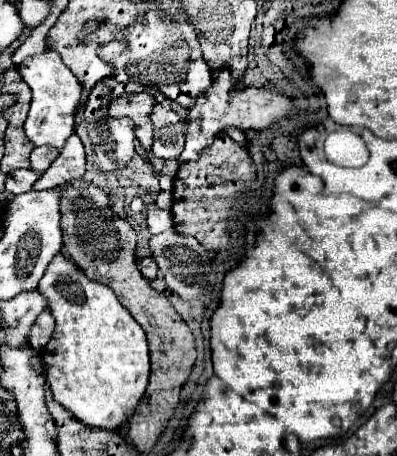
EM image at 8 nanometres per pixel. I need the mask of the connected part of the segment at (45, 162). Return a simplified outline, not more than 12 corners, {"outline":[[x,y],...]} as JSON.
{"outline":[[52,146],[36,148],[30,156],[32,170],[44,172],[58,158]]}

